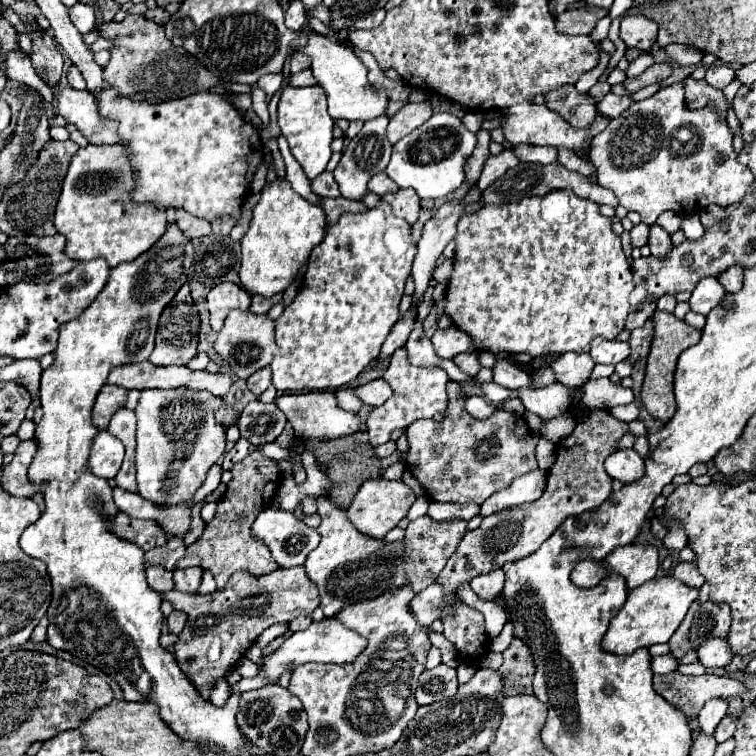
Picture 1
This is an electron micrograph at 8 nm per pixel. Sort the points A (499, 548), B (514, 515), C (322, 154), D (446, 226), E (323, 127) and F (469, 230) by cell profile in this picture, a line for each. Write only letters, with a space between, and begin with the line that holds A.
A B
C E
D
F

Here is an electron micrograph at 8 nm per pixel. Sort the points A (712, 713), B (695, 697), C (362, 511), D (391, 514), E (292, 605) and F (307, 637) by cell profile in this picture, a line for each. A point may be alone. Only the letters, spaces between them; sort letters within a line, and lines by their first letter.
A
B
C D
E
F

